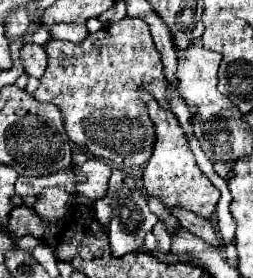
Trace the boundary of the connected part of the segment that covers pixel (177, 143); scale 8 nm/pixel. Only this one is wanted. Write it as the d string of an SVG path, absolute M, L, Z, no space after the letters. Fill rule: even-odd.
M140 91L142 99L146 101L146 107L150 111L150 119L156 125L156 145L154 145L154 153L150 157L150 161L144 167L144 187L148 191L150 197L160 199L166 209L186 209L196 213L198 217L210 219L212 213L216 211L216 203L220 199L220 191L208 181L208 177L200 171L200 167L194 161L194 155L188 147L188 139L182 131L182 127L178 125L176 117L172 111L164 111L150 93Z

